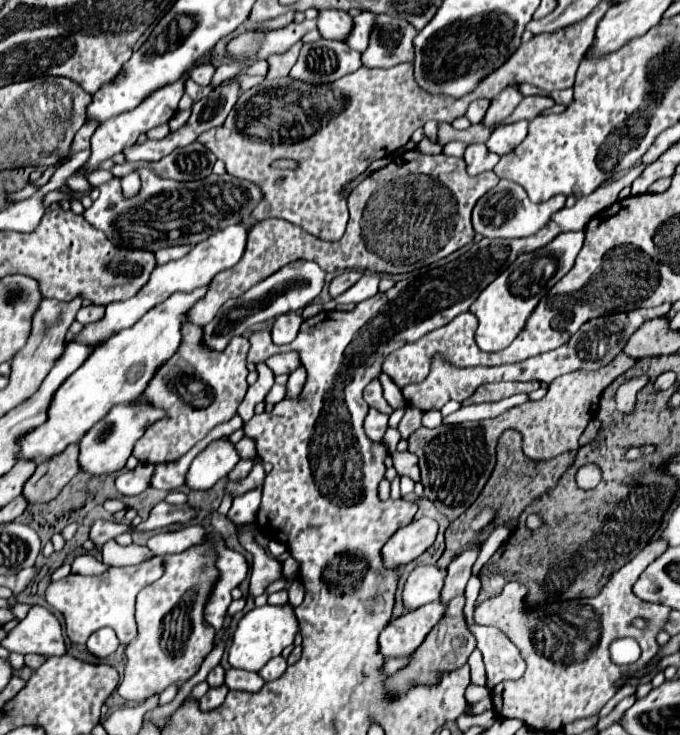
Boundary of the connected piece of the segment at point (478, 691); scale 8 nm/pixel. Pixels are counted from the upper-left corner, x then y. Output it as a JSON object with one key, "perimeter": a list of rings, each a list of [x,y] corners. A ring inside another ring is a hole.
{"perimeter":[[[469,684],[467,692],[465,692],[465,698],[467,702],[479,702],[483,698],[487,698],[491,694],[491,690],[487,686],[475,686],[475,684]]]}

